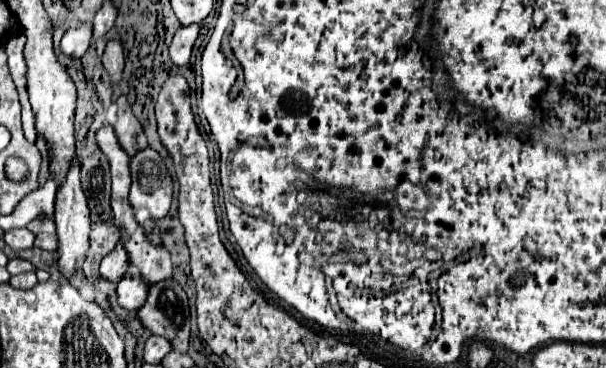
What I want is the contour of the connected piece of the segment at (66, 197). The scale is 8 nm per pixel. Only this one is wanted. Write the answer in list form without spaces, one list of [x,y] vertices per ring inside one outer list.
[[[79,157],[71,161],[71,169],[67,171],[63,185],[59,185],[57,189],[55,223],[57,223],[57,235],[59,235],[59,271],[63,273],[63,277],[71,277],[75,271],[77,257],[85,257],[89,251],[89,207],[79,181]]]

